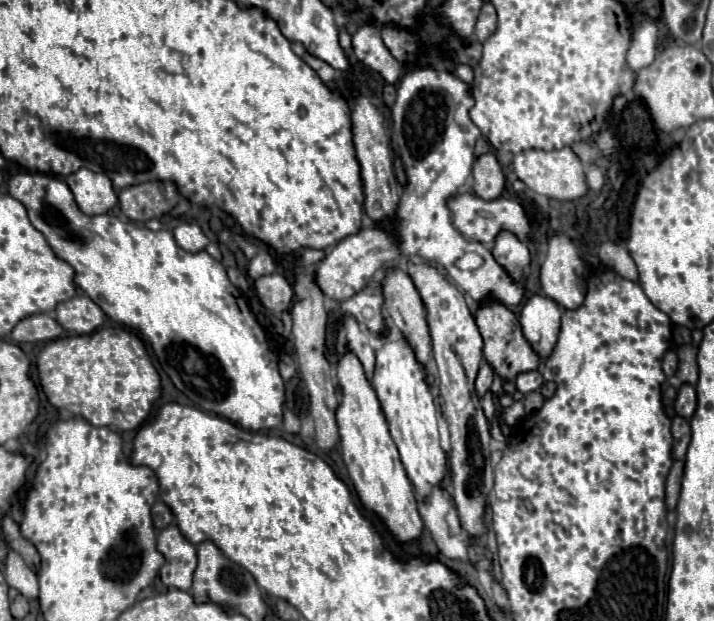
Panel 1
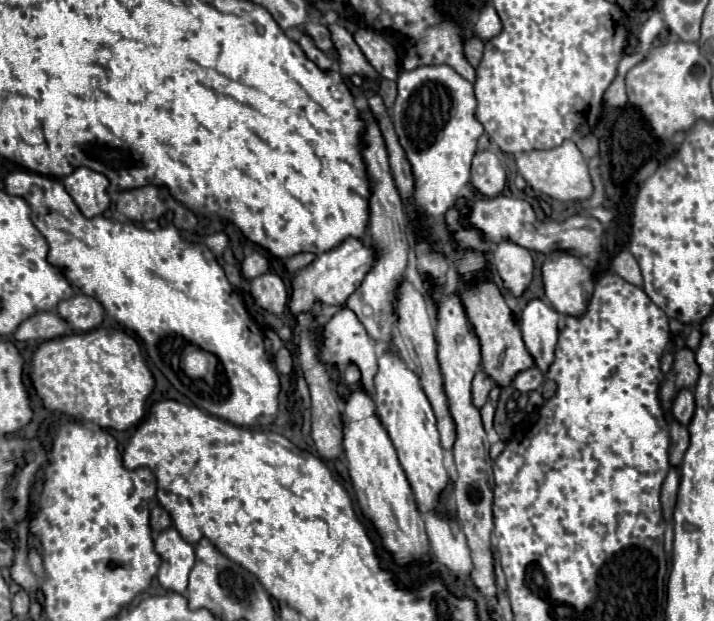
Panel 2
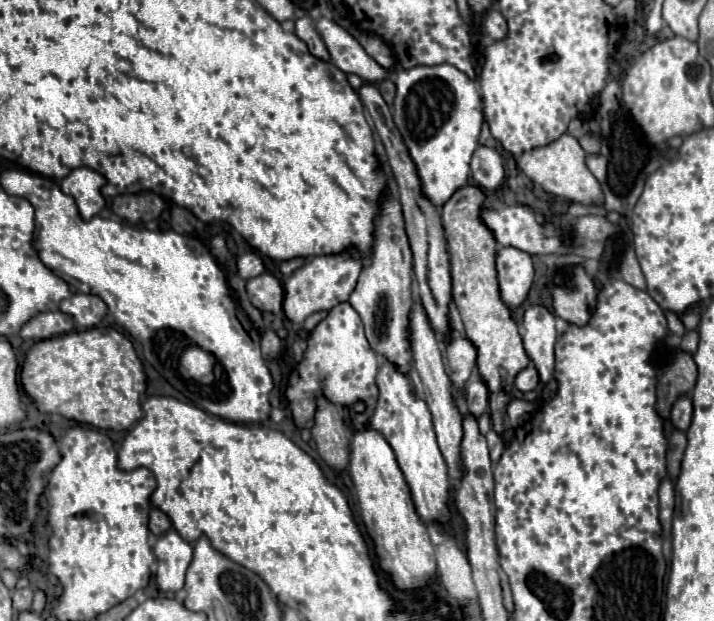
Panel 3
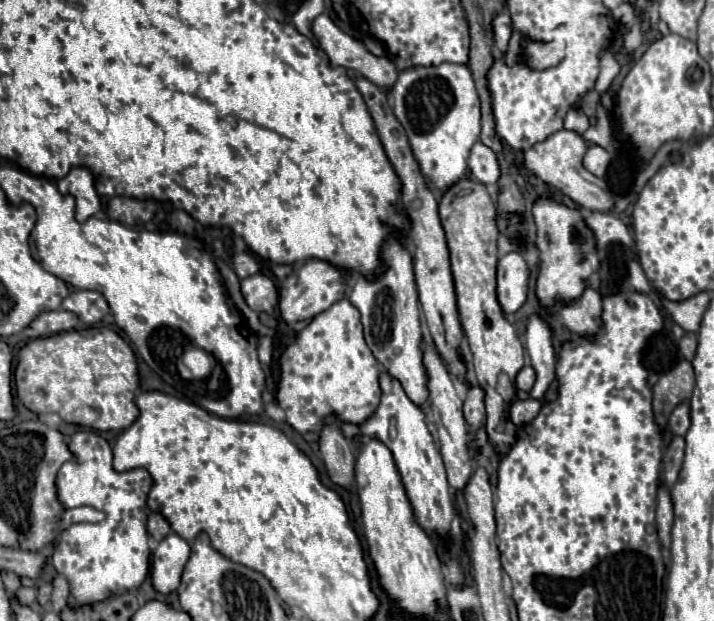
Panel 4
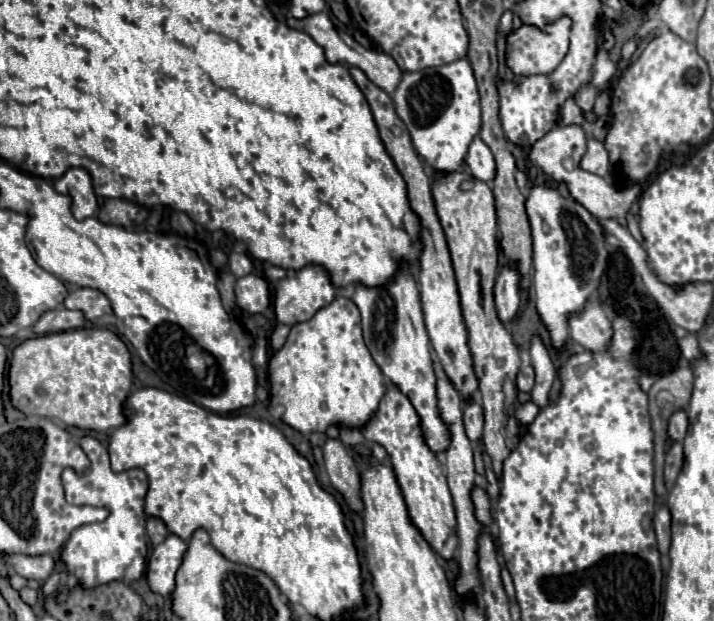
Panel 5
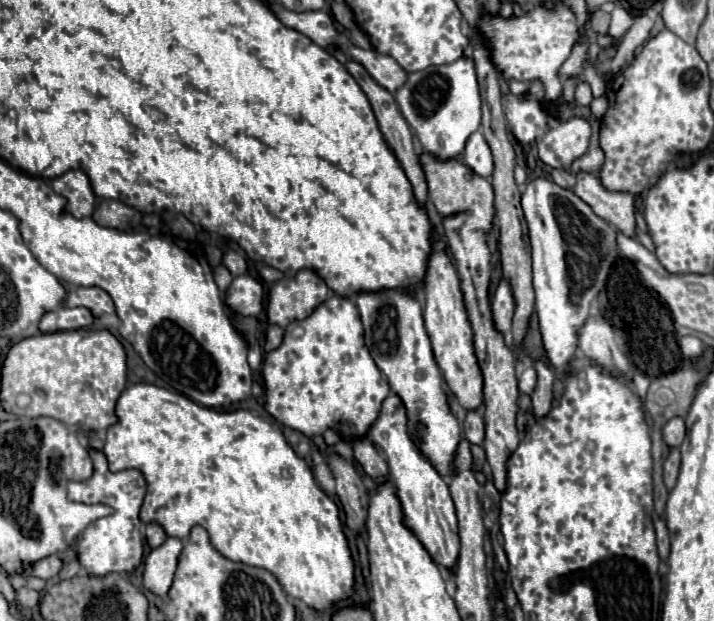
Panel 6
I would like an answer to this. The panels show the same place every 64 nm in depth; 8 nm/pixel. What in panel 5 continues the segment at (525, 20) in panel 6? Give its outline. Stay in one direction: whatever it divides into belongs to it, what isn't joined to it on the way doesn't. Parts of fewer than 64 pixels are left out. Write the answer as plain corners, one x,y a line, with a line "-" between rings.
562,16
544,28
532,26
532,24
522,24
518,30
508,32
506,36
506,66
516,74
516,76
532,76
532,74
550,74
566,56
568,52
568,32
570,32
570,18

